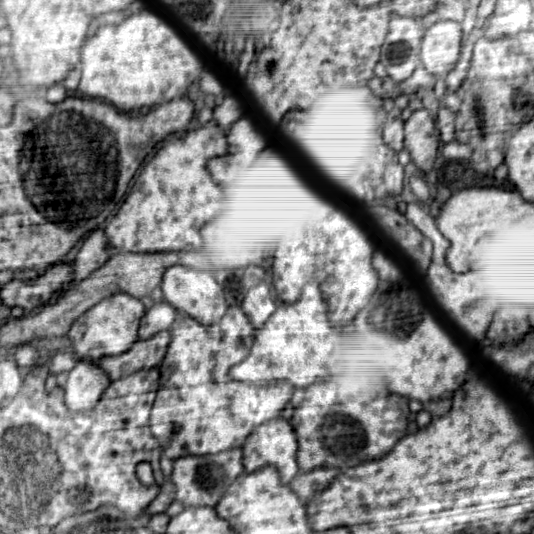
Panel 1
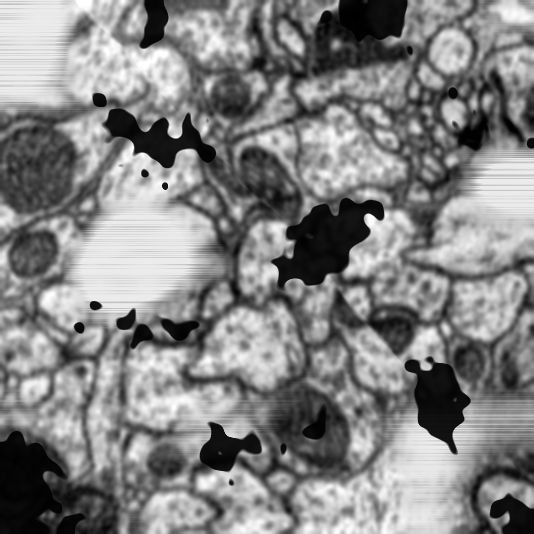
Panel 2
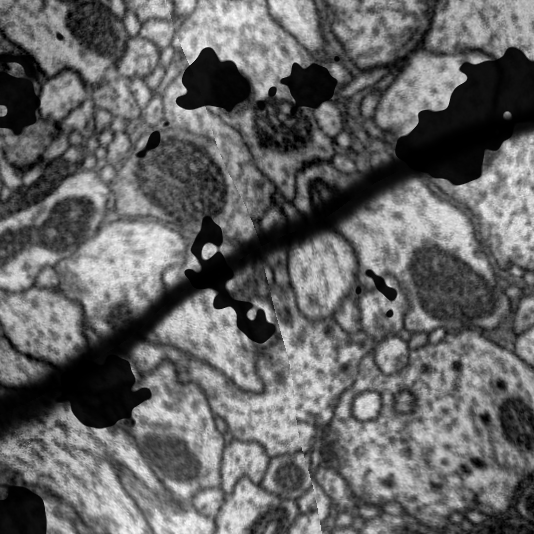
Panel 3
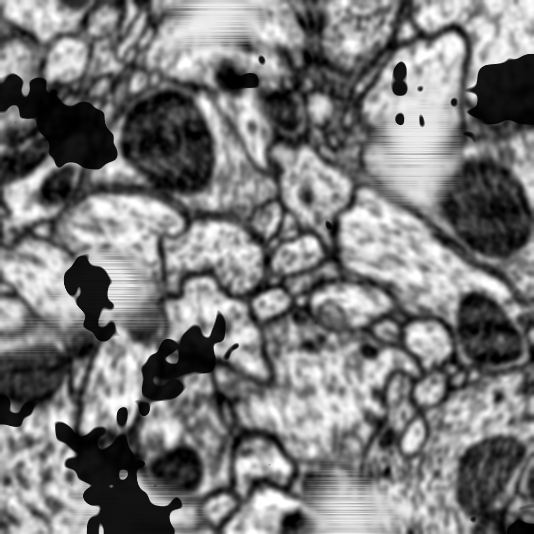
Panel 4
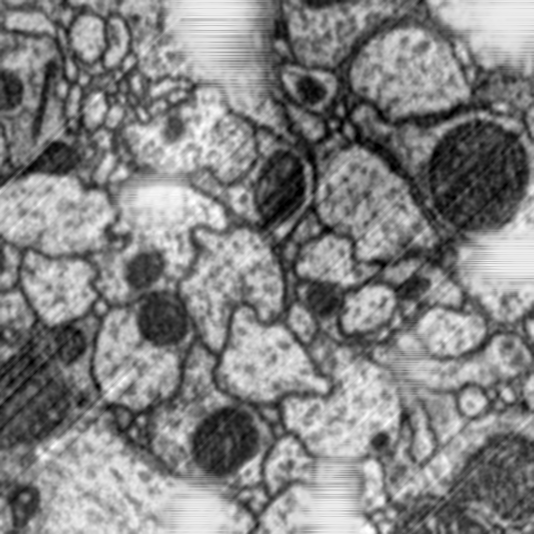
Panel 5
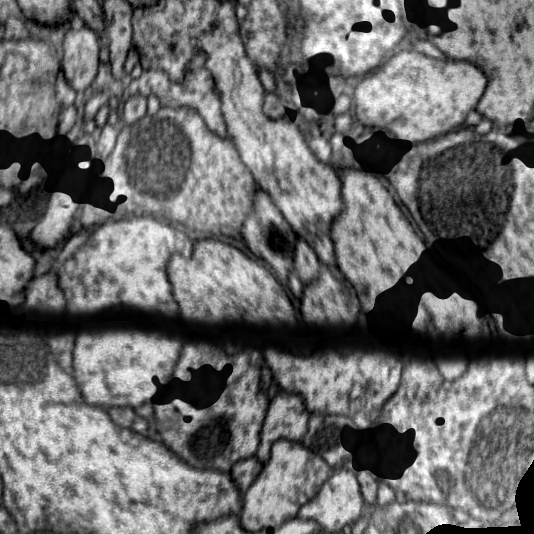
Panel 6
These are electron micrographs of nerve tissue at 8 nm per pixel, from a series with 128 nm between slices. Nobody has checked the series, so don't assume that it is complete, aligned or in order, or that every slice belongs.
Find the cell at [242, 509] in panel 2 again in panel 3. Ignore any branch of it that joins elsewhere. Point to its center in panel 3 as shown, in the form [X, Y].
[246, 517]

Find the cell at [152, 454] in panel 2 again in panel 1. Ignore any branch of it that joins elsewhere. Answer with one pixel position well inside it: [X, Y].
[200, 481]

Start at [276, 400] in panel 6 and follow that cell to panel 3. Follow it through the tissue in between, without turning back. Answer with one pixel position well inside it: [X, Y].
[240, 459]

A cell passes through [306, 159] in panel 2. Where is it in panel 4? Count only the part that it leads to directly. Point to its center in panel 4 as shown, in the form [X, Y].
[185, 145]

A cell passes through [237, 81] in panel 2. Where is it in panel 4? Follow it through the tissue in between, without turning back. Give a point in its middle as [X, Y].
[320, 108]

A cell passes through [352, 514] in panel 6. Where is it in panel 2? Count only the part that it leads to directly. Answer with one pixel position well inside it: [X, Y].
[166, 512]

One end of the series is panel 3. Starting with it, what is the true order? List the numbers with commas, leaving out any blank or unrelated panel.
3, 4, 6, 1, 5, 2

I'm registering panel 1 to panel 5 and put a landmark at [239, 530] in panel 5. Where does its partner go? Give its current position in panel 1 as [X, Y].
[310, 517]

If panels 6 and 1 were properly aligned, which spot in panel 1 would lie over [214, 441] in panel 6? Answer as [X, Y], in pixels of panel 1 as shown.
[357, 445]

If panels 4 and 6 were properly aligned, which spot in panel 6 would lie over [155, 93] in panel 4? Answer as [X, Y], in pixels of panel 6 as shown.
[148, 118]

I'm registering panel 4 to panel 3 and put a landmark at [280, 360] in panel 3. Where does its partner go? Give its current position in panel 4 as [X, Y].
[274, 332]

